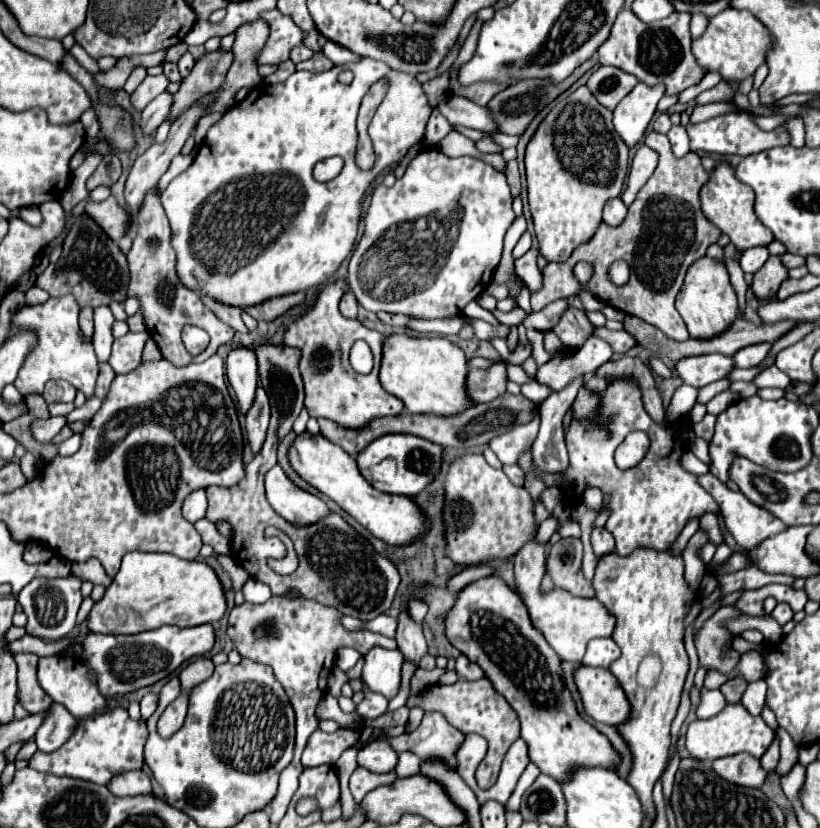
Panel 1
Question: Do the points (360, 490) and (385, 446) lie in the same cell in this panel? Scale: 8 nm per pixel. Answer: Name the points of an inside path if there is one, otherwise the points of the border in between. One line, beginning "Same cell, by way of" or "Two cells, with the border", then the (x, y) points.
Two cells, with the border (355, 456), (362, 477), (375, 490), (412, 498)

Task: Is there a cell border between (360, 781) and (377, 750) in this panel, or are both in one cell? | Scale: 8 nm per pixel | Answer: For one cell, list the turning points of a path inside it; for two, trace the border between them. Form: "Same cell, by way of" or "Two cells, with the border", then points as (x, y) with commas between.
Two cells, with the border (359, 766), (365, 767), (366, 769), (373, 771), (374, 773), (389, 773), (394, 771)

